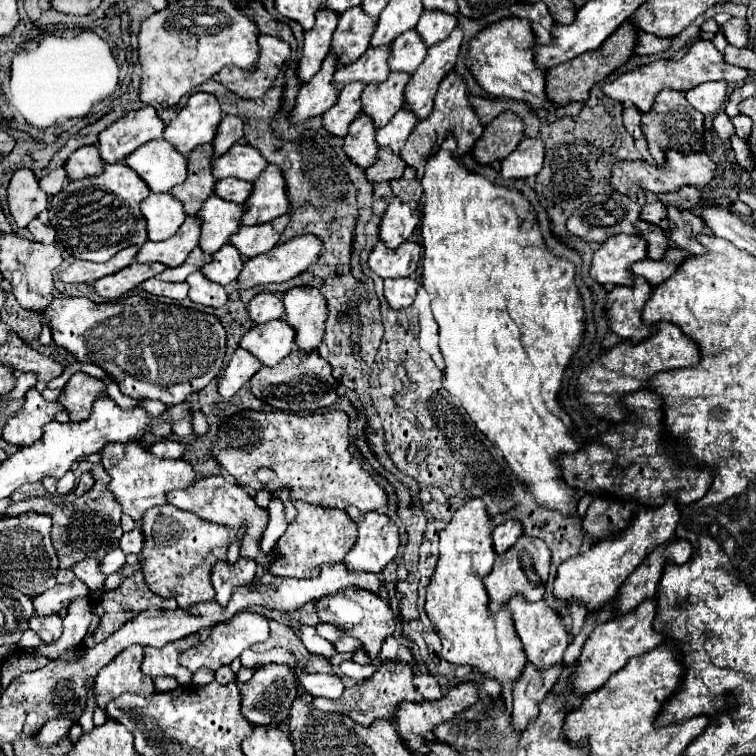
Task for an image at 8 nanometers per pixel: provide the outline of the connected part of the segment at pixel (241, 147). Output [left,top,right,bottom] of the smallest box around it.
[212,143,268,181]

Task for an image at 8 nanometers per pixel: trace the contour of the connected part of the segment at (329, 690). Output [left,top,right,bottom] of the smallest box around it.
[300,675,344,699]

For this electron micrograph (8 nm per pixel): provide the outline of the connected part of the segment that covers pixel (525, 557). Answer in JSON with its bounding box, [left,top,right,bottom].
[484,535,550,613]

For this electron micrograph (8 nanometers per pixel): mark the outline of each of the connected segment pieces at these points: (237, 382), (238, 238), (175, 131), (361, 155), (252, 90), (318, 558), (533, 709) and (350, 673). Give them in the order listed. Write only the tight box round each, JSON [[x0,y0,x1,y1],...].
[[218,349,262,399],[230,215,290,259],[164,93,222,157],[344,115,378,169],[218,35,290,99],[268,501,356,579],[512,665,560,733],[340,661,376,681]]

